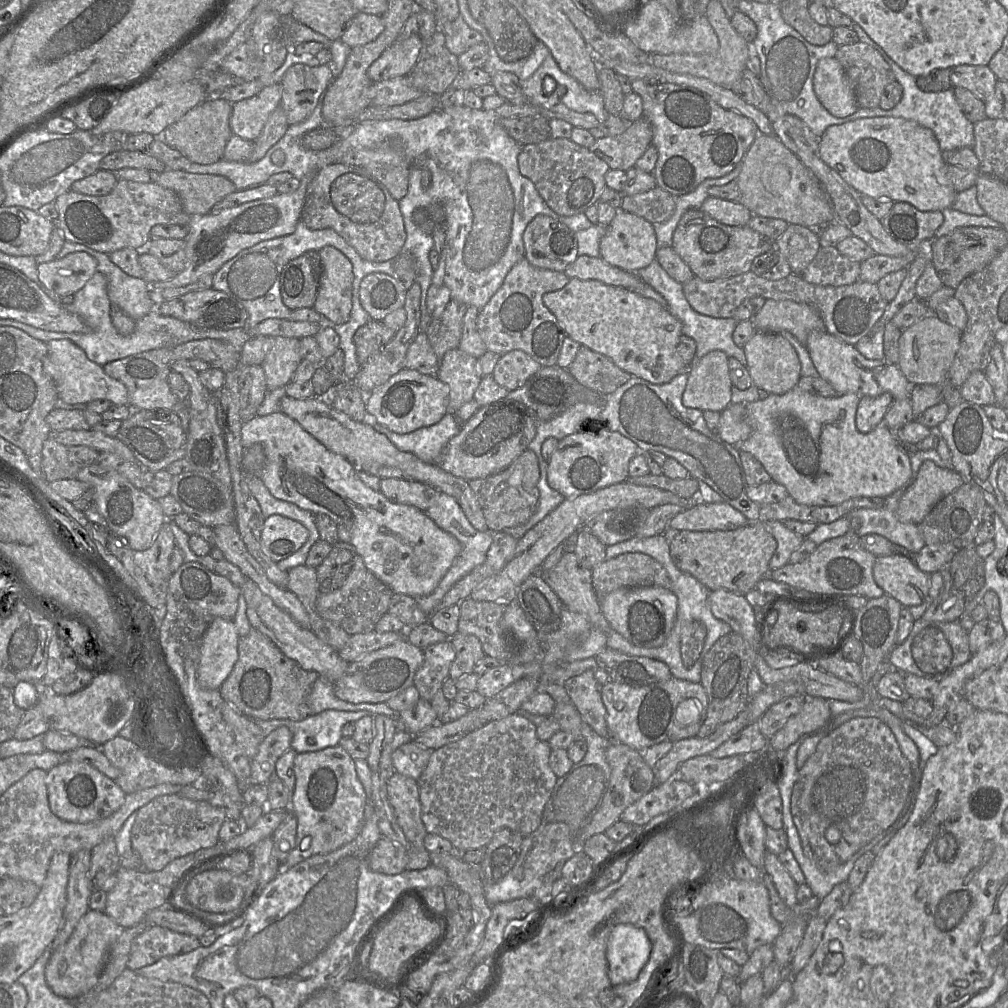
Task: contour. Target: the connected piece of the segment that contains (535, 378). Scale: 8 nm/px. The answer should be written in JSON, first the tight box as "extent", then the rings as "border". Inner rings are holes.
{"extent":[438,365,605,481],"border":[[[558,365],[541,367],[519,388],[510,391],[500,400],[480,407],[463,425],[457,435],[450,439],[438,466],[445,472],[467,481],[496,474],[508,467],[533,440],[539,423],[558,416],[577,403],[605,405],[605,396],[579,384],[567,369]]]}

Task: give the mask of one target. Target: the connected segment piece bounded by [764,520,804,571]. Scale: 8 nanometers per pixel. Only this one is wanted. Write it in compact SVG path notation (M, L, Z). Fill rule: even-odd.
M764 521L765 526L776 540L777 548L769 562L769 570L779 569L789 563L790 555L803 542L804 537L789 530L783 521Z

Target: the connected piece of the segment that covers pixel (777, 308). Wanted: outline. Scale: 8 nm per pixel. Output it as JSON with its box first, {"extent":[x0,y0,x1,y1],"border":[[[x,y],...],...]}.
{"extent":[751,299,825,345],"border":[[[766,299],[751,321],[756,331],[788,331],[803,345],[812,331],[825,330],[824,321],[815,307],[792,300]]]}

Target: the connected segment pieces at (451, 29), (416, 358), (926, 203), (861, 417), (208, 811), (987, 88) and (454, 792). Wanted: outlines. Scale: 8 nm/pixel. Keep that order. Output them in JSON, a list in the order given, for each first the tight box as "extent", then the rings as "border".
[{"extent":[440,15,483,57],"border":[[[460,15],[452,21],[442,20],[440,29],[445,35],[447,49],[457,57],[471,46],[483,42],[481,34],[470,28]]]},{"extent":[404,330,440,376],"border":[[[420,330],[407,350],[404,360],[406,369],[416,370],[424,375],[436,376],[440,360],[429,342],[425,330]]]},{"extent":[819,117,957,211],"border":[[[870,117],[829,126],[819,139],[821,159],[856,189],[874,199],[908,202],[920,211],[950,208],[957,192],[947,176],[938,140],[929,128],[898,117]]]},{"extent":[856,393,893,433],"border":[[[883,393],[876,397],[861,396],[856,411],[856,427],[862,433],[868,433],[883,424],[884,417],[893,403],[890,393]]]},{"extent":[131,794,225,872],"border":[[[178,794],[159,796],[137,810],[137,818],[131,830],[132,849],[139,854],[150,872],[160,871],[177,858],[215,846],[219,842],[219,831],[225,820],[224,813],[208,801],[194,801]]]},{"extent":[951,65,997,103],"border":[[[959,65],[951,69],[951,84],[954,88],[964,88],[985,103],[993,96],[997,77],[989,66]]]},{"extent":[417,713,558,852],"border":[[[518,713],[511,714],[500,720],[490,721],[483,727],[467,734],[462,739],[434,750],[425,770],[417,780],[421,804],[421,818],[427,833],[437,834],[447,839],[460,852],[486,847],[493,835],[502,828],[510,828],[523,836],[533,833],[541,823],[544,807],[551,796],[558,778],[549,764],[551,751],[549,742],[542,741],[537,737],[536,726]]]}]

